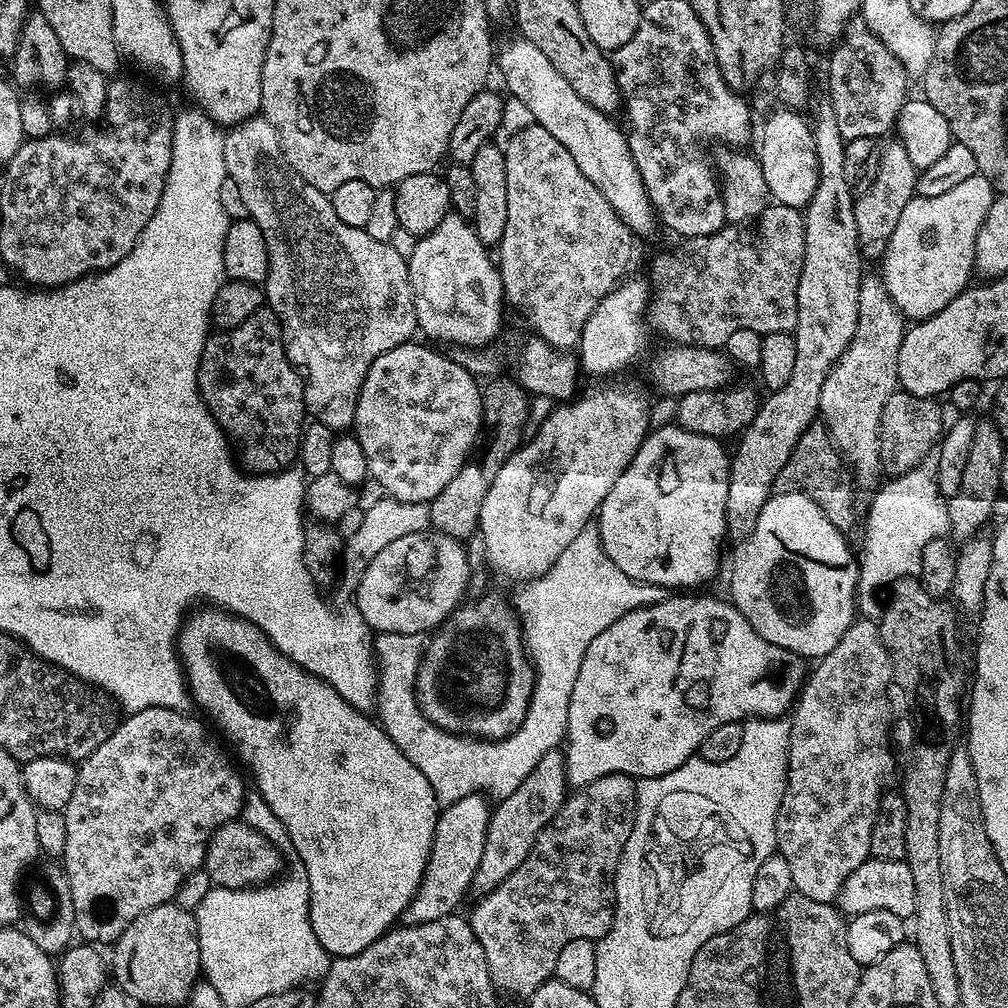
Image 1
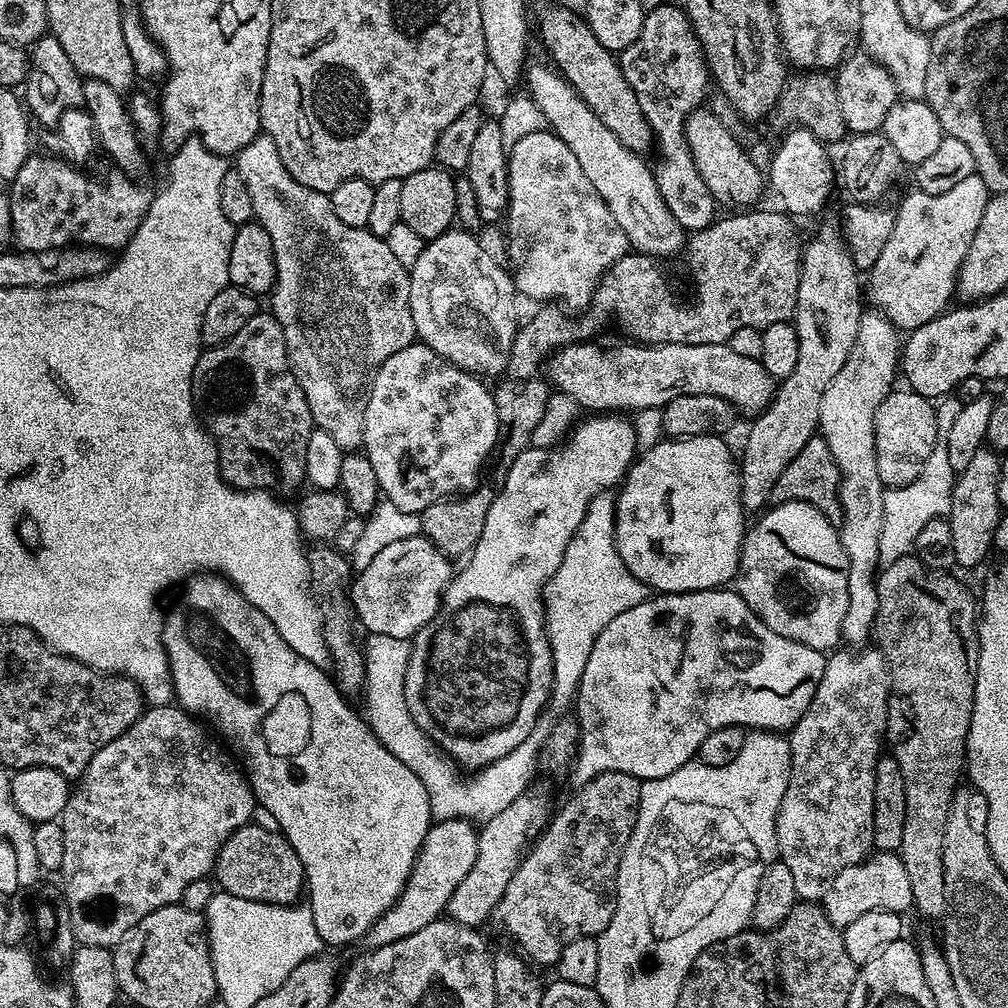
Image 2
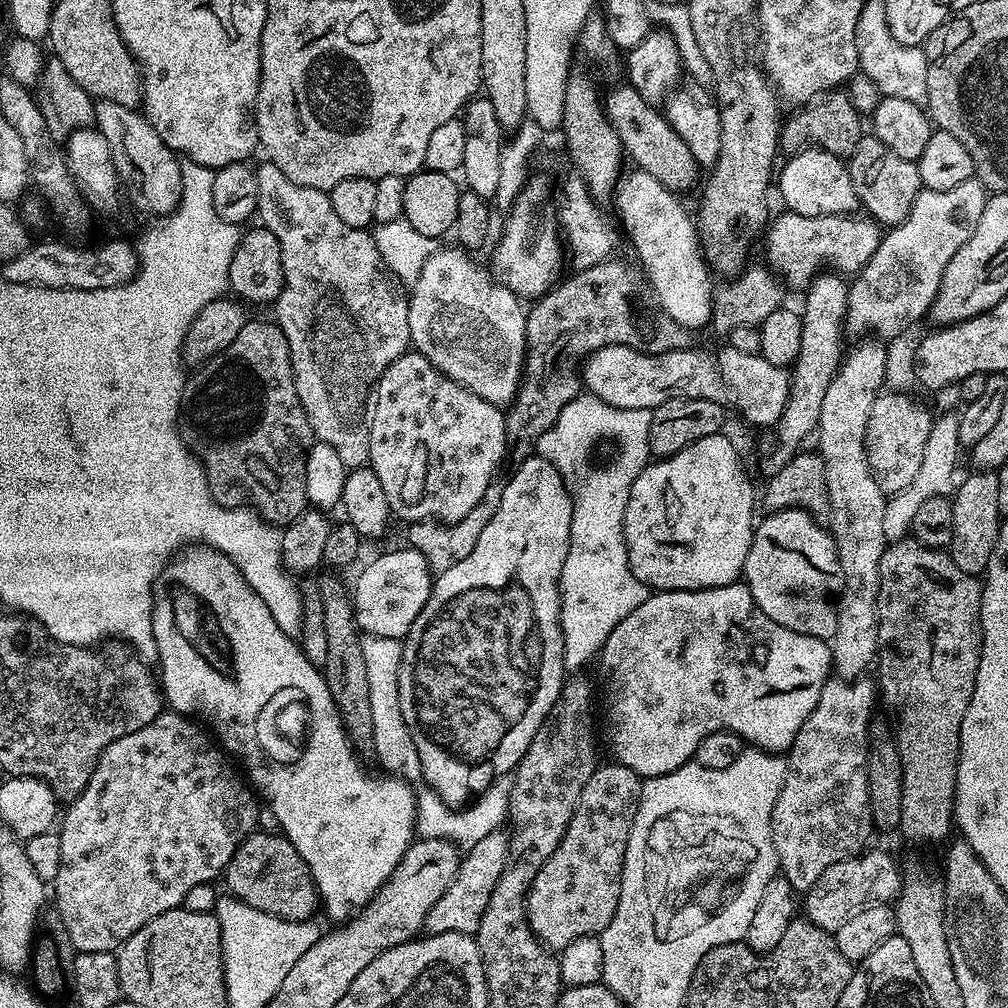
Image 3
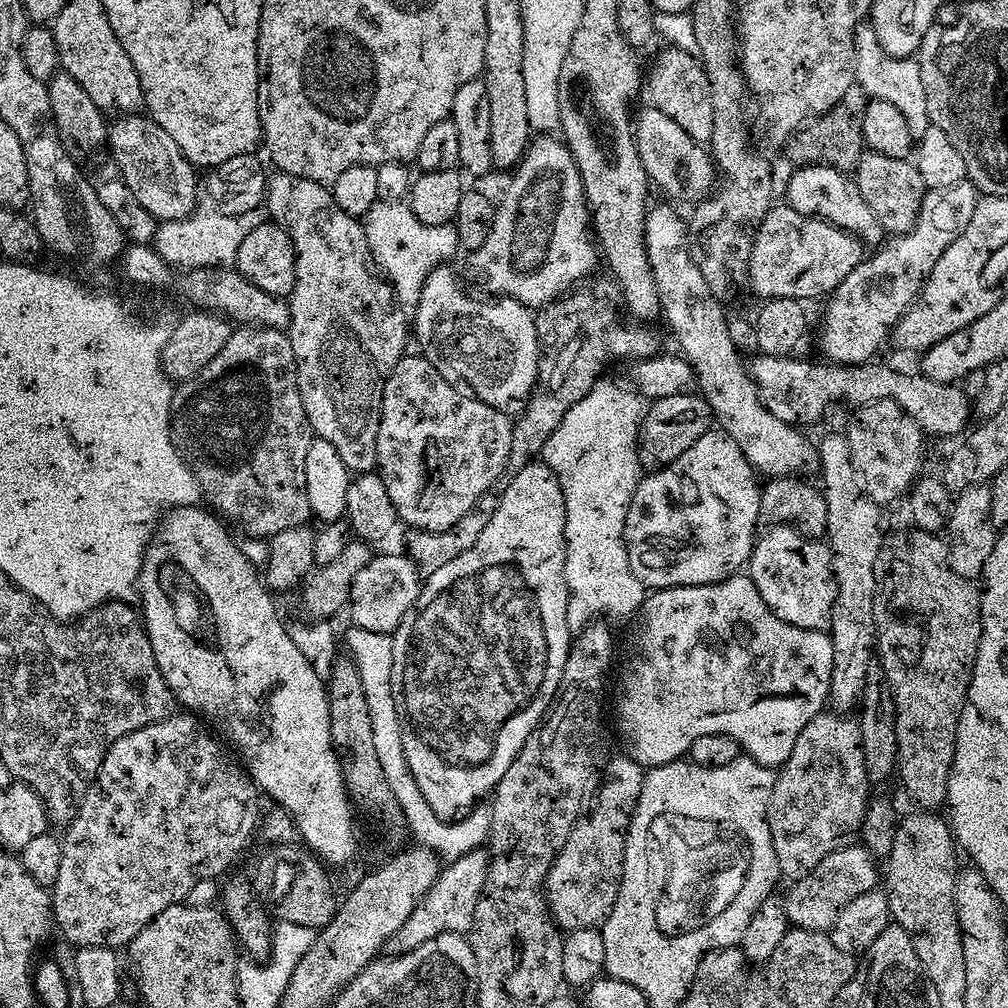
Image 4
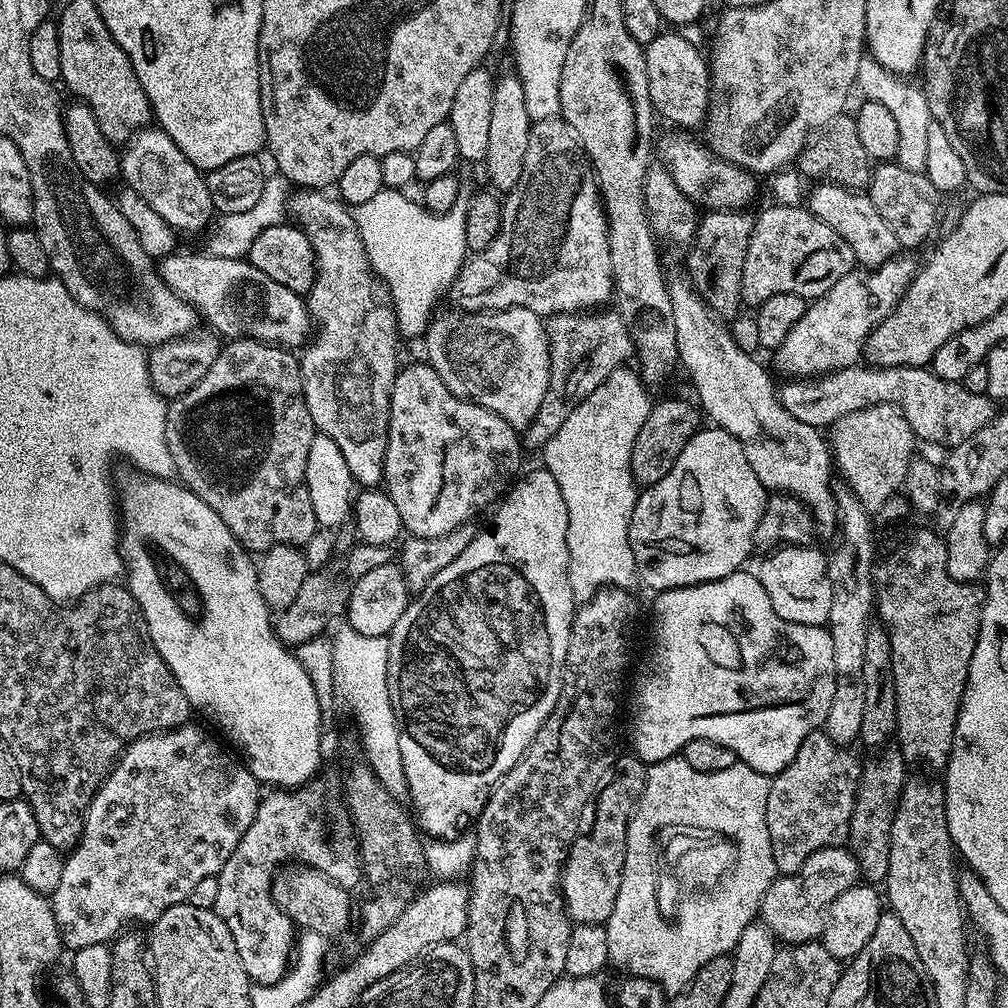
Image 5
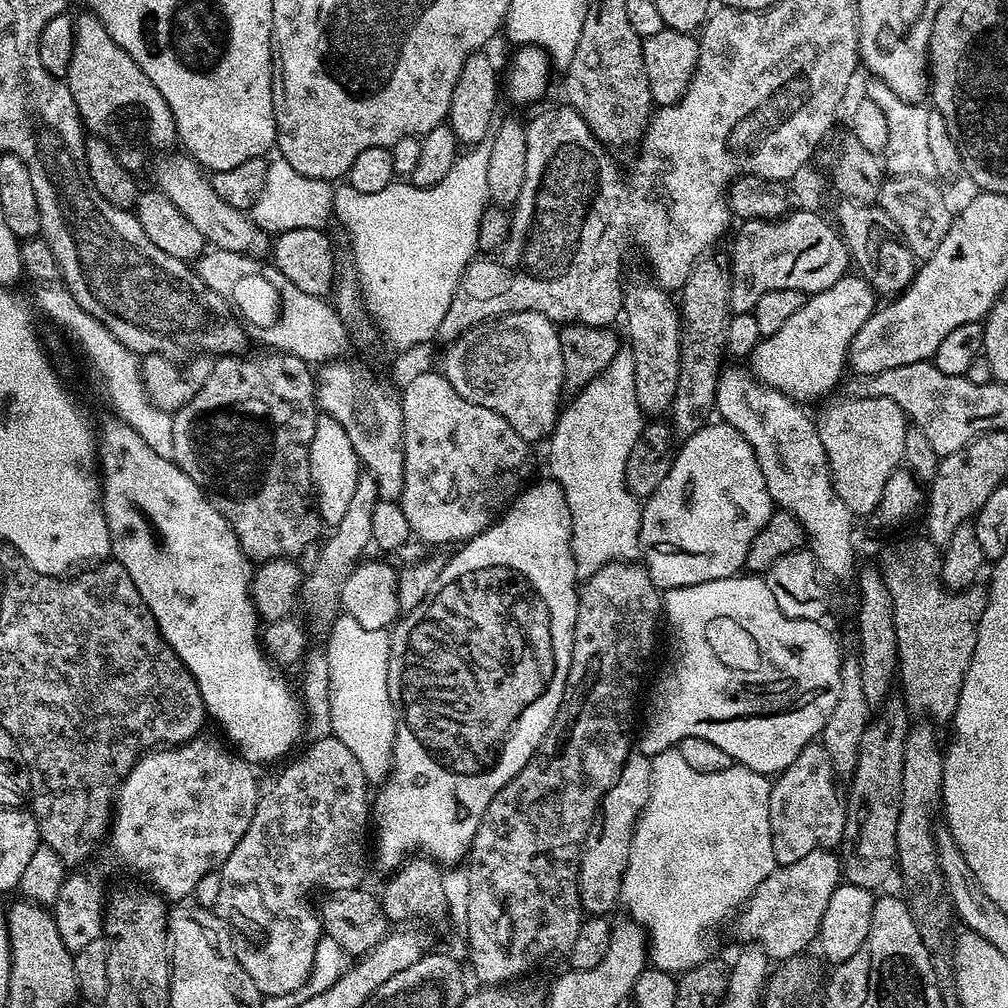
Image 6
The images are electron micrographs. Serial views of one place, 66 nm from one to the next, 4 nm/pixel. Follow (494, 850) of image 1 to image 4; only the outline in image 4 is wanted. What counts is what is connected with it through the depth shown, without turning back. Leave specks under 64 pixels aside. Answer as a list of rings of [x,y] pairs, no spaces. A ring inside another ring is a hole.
[[[478,847],[467,852],[465,856],[459,856],[457,860],[447,861],[441,867],[440,877],[434,882],[434,886],[430,886],[430,890],[426,890],[418,906],[414,906],[414,914],[410,914],[410,918],[406,918],[398,934],[394,934],[394,938],[388,940],[387,951],[392,954],[409,952],[422,946],[422,942],[438,938],[438,934],[471,932],[474,910],[484,892],[484,882],[488,877],[488,858],[487,851]]]

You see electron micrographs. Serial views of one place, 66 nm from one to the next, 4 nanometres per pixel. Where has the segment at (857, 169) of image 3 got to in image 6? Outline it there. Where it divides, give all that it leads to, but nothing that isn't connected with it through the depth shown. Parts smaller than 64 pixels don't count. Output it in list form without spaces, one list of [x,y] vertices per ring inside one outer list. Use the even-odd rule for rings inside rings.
[[[904,175],[885,179],[880,188],[878,206],[889,214],[901,240],[917,258],[926,258],[934,254],[934,250],[938,250],[939,244],[942,243],[942,238],[946,238],[946,230],[950,230],[952,225],[954,208],[948,205],[948,200],[939,186],[941,187],[935,179]]]

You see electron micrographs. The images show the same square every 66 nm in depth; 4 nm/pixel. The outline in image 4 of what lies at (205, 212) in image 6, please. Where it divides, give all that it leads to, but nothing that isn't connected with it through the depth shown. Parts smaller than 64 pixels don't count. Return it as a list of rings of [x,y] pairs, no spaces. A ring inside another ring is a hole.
[[[128,114],[111,121],[108,130],[107,147],[112,148],[111,163],[115,164],[121,178],[126,182],[130,194],[157,221],[181,220],[196,211],[196,188],[198,192],[197,169],[178,150],[178,142],[158,126],[147,114]]]

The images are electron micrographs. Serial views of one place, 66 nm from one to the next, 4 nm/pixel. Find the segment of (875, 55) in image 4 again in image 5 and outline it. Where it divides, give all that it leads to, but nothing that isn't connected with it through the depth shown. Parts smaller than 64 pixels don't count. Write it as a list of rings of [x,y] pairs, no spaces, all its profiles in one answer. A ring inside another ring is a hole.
[[[865,54],[858,62],[858,74],[856,75],[856,88],[861,92],[864,100],[873,100],[890,110],[894,123],[898,125],[898,150],[895,163],[912,171],[923,172],[926,162],[926,141],[928,127],[932,121],[928,95],[919,83],[911,84],[911,79],[899,76],[897,72],[886,70],[870,54]]]

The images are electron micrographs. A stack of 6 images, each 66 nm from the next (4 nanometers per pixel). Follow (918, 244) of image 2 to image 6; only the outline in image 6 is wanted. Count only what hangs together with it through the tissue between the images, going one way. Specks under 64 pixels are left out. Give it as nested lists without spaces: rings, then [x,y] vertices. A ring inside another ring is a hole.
[[[845,274],[830,290],[811,293],[802,310],[796,311],[776,333],[760,339],[750,357],[753,377],[797,402],[826,395],[840,379],[845,379],[850,342],[877,311],[876,300],[877,293],[859,274]]]

